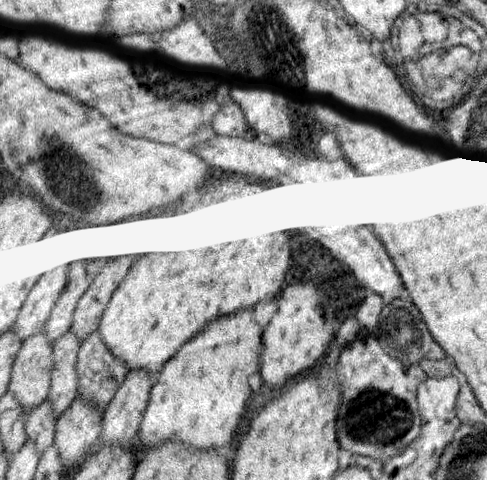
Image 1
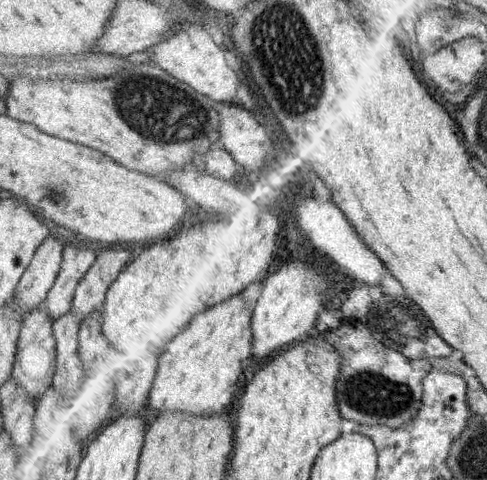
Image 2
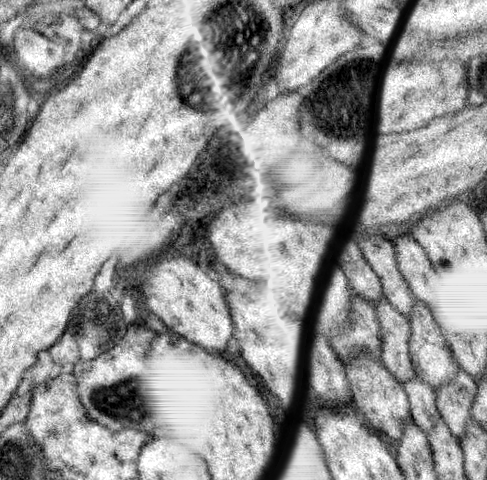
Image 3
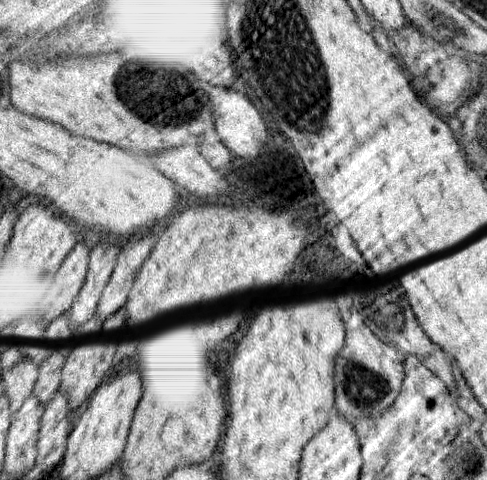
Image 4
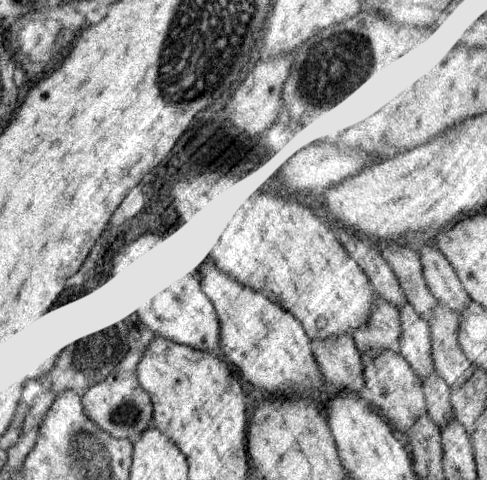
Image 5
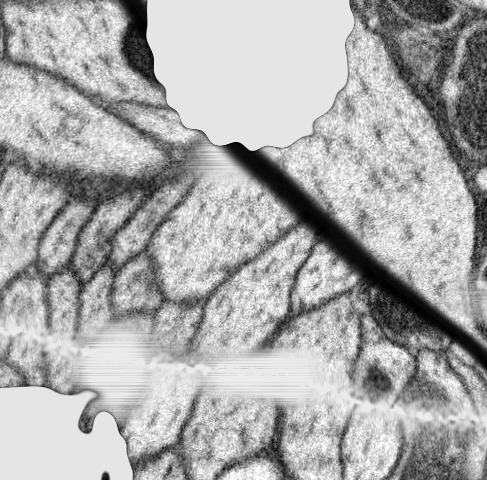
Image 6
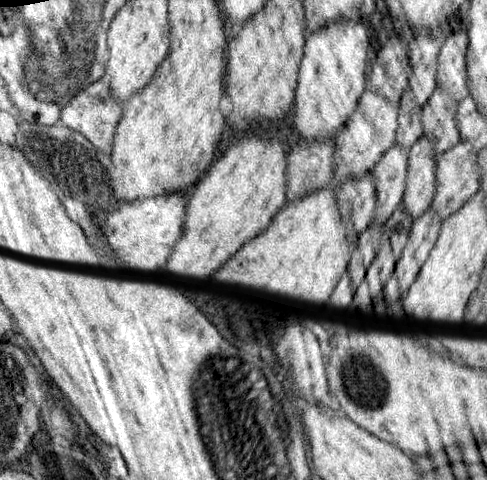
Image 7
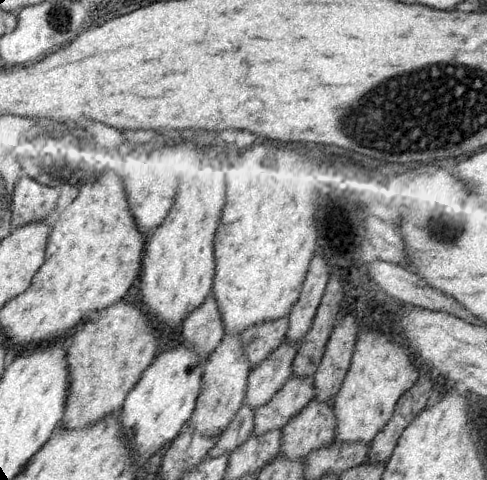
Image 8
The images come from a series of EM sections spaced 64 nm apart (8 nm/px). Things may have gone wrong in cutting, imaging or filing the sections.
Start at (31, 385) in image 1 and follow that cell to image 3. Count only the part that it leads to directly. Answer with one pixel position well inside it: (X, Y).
(431, 361)

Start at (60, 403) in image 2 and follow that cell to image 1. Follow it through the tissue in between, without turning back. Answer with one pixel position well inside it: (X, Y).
(42, 425)

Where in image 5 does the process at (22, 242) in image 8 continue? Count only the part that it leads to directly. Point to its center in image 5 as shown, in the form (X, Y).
(156, 473)

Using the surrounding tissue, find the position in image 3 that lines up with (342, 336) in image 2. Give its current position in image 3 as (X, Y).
(148, 340)

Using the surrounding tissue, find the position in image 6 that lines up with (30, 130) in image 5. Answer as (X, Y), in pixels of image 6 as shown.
(428, 165)

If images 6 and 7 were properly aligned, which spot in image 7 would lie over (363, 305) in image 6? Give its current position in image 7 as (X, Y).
(112, 175)

